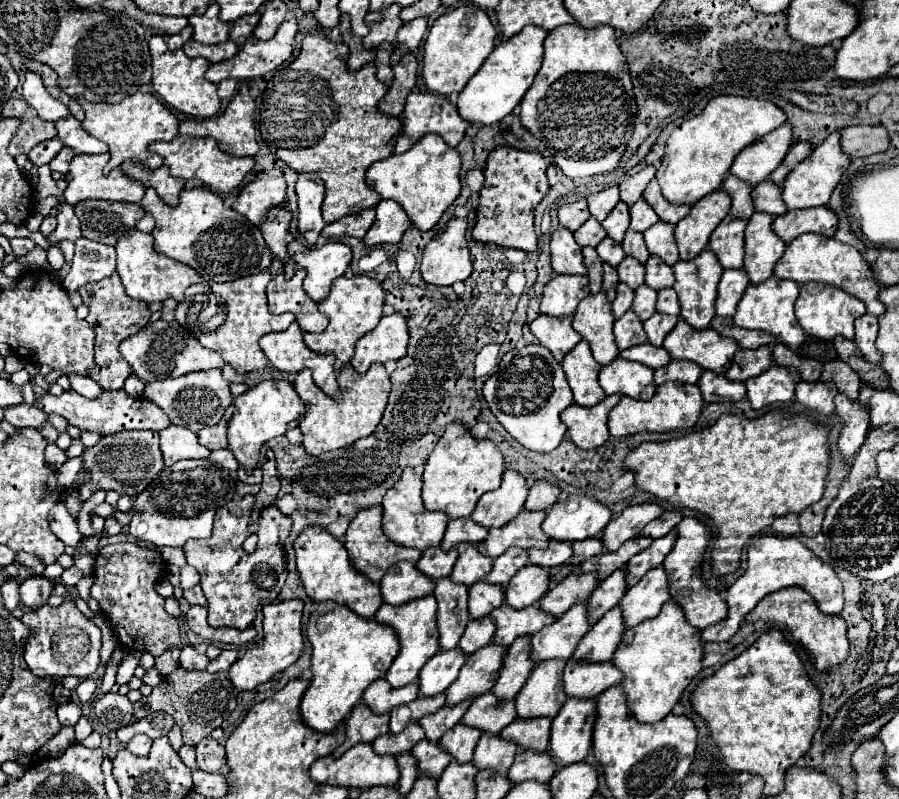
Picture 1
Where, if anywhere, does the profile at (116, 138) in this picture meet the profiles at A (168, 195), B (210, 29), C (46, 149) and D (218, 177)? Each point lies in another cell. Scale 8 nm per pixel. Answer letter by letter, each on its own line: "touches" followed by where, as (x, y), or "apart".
A: touches (132, 160)
B: apart
C: apart
D: touches (160, 139)

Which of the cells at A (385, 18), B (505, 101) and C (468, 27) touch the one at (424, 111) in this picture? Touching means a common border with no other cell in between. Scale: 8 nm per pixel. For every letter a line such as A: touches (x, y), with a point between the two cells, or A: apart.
A: apart
B: touches (462, 116)
C: touches (437, 94)

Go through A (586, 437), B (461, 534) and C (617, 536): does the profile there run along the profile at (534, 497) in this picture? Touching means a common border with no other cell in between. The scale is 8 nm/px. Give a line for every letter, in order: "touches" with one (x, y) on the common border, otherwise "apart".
A: apart
B: apart
C: apart

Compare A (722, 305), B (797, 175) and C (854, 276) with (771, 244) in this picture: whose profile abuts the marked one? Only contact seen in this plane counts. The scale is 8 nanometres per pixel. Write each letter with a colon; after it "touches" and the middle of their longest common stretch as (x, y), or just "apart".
A: touches (747, 274)
B: apart
C: touches (778, 259)

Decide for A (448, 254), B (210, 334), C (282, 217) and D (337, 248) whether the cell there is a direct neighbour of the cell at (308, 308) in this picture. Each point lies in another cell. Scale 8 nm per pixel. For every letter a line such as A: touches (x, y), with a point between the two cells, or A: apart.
A: apart
B: touches (267, 301)
C: touches (283, 268)
D: touches (303, 288)

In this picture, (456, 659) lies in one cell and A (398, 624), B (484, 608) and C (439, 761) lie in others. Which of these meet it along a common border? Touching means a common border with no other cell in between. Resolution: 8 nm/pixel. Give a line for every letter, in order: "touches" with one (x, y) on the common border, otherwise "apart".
A: touches (424, 664)
B: apart
C: apart

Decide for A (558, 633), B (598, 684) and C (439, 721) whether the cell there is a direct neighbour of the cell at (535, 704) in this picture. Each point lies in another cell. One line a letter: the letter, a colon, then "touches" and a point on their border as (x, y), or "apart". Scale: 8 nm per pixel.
A: touches (551, 659)
B: touches (562, 681)
C: apart

